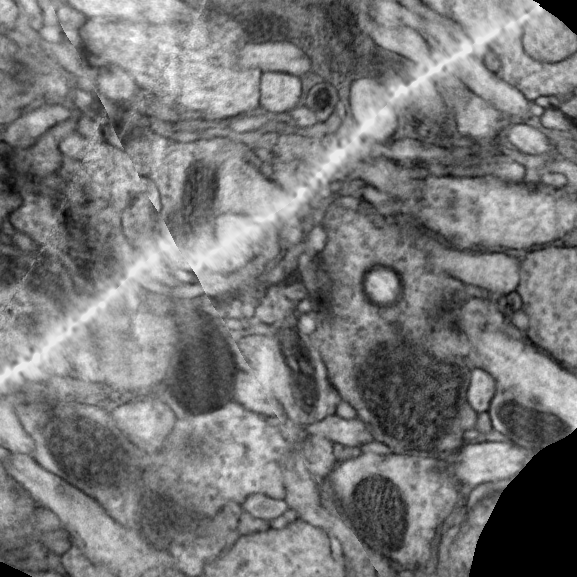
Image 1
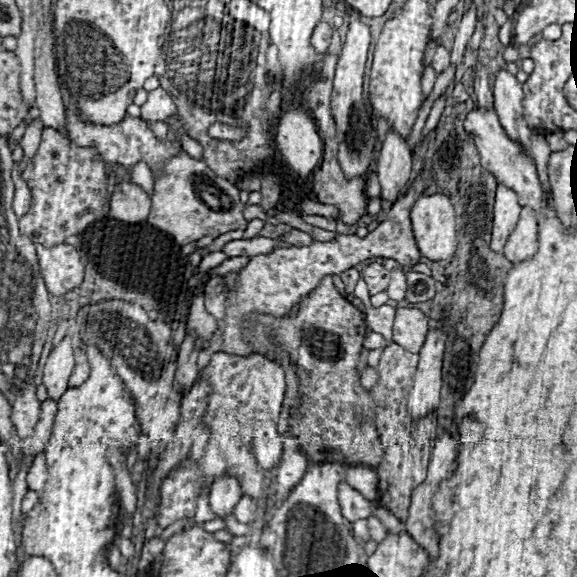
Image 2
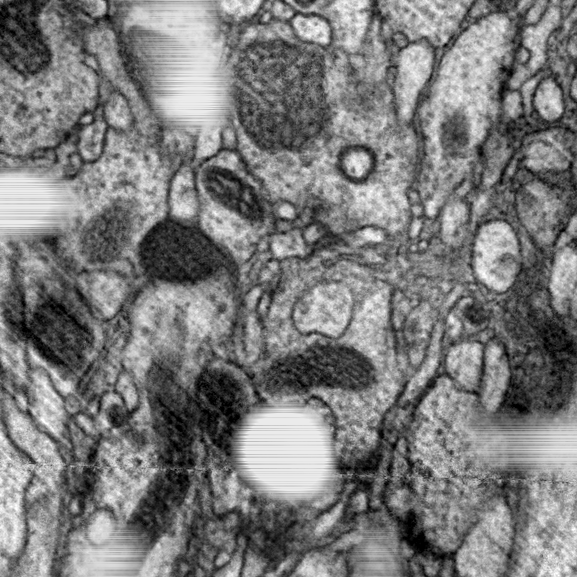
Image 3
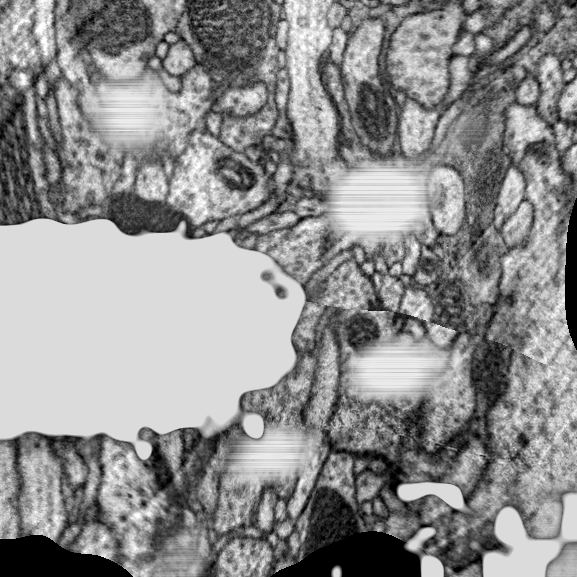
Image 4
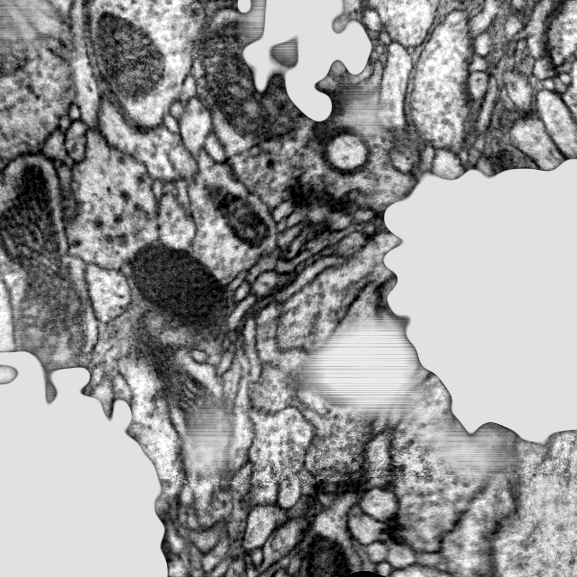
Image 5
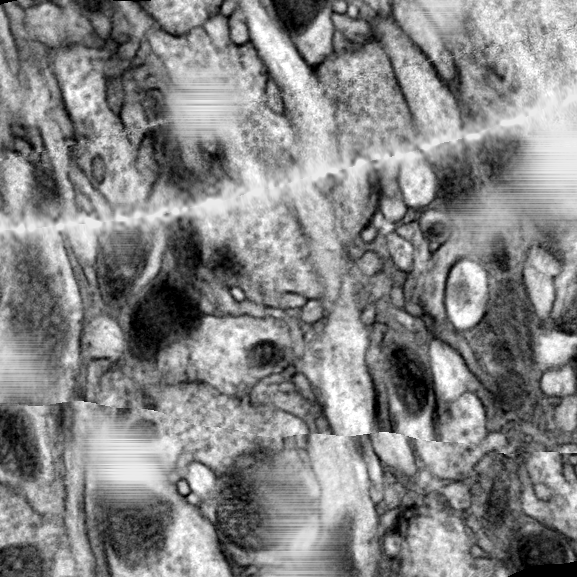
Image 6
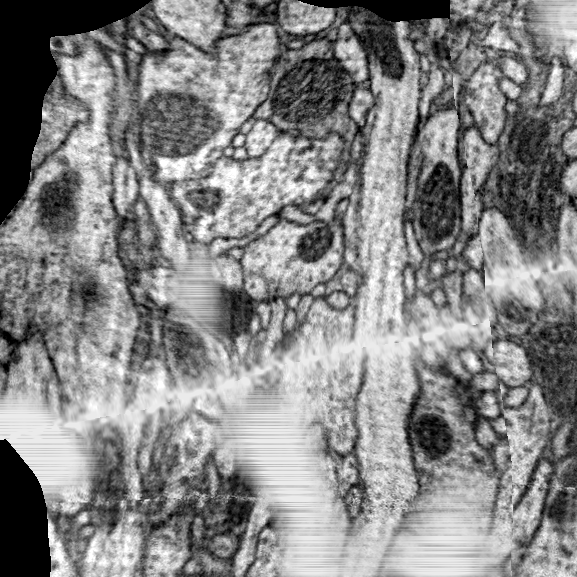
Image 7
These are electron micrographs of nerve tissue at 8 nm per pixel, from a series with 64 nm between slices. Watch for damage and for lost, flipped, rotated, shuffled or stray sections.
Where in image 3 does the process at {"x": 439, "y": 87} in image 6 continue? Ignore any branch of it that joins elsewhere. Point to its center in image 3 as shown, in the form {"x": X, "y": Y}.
{"x": 496, "y": 386}

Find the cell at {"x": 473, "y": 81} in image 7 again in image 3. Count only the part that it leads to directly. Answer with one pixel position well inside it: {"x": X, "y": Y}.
{"x": 465, "y": 104}

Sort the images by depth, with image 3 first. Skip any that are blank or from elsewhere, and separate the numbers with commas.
3, 1, 5, 2, 4, 6, 7

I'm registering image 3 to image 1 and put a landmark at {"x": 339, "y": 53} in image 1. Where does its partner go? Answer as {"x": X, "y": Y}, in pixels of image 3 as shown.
{"x": 521, "y": 318}

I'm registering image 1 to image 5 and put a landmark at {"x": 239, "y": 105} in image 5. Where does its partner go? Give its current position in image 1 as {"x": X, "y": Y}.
{"x": 387, "y": 401}

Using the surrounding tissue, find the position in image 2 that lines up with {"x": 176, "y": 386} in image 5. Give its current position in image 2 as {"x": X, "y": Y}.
{"x": 133, "y": 348}

